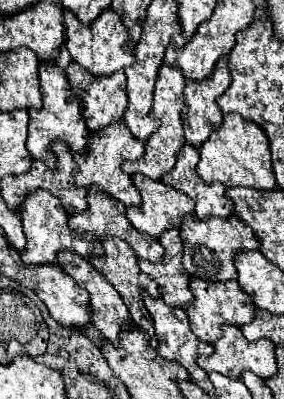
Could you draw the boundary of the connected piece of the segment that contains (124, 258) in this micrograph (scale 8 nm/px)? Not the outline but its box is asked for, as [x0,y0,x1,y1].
[90,239,160,333]

